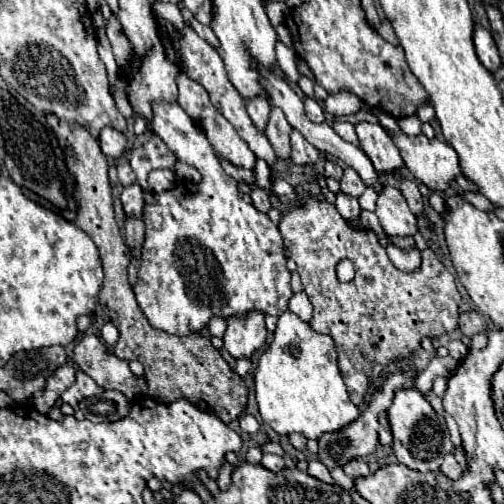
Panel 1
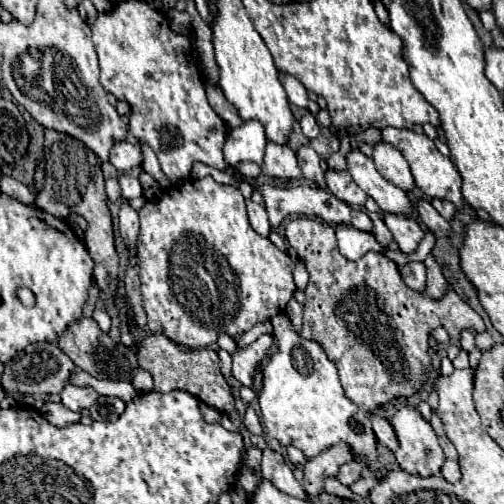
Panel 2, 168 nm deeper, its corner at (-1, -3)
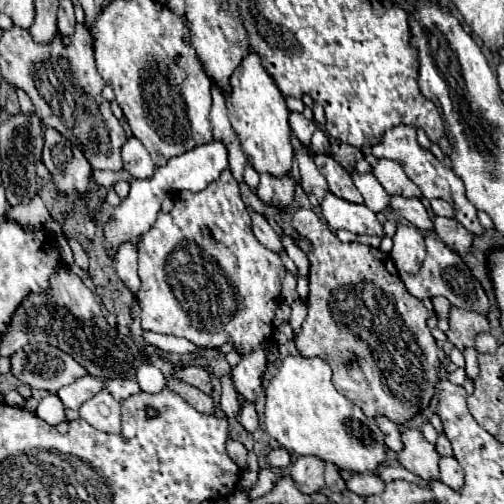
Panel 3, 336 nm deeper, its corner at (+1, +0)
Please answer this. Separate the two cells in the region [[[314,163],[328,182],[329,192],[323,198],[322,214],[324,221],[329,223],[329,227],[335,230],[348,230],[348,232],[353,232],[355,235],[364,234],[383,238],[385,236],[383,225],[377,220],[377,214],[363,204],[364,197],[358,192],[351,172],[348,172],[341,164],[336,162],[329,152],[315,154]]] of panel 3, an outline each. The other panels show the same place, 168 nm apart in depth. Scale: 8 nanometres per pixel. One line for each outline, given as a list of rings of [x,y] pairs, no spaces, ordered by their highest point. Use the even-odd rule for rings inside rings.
[[[315,154],[314,163],[318,171],[323,174],[328,182],[329,191],[353,204],[362,204],[364,197],[358,192],[351,172],[348,172],[341,164],[332,158],[331,154]]]
[[[328,192],[322,203],[324,221],[335,230],[348,230],[355,235],[379,236],[383,238],[383,225],[377,220],[377,214],[368,206],[353,204]]]

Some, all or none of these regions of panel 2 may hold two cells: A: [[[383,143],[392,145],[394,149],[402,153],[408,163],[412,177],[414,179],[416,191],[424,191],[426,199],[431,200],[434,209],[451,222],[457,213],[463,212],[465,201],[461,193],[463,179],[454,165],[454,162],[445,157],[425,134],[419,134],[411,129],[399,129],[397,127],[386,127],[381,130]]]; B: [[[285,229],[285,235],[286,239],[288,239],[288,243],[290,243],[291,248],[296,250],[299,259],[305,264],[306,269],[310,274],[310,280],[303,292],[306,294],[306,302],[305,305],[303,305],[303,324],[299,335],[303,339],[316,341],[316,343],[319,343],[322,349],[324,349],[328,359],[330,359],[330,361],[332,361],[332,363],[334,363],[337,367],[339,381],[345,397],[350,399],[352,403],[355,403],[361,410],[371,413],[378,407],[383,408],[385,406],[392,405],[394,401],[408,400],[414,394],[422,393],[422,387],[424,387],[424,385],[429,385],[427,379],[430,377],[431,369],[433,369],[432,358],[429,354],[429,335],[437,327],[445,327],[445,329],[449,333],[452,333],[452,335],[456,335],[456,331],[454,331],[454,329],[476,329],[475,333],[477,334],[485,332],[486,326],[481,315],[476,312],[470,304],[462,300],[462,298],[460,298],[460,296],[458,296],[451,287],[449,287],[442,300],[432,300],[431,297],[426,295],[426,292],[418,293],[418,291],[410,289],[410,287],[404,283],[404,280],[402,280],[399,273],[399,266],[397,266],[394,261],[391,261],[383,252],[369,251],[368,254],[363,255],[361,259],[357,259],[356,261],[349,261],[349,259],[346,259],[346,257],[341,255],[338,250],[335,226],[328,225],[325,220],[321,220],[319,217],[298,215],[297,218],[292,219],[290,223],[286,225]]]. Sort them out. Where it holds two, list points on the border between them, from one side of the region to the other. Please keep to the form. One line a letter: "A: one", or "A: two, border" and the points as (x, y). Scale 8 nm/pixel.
A: two, border (430, 199), (437, 197), (449, 200), (458, 212)
B: one

